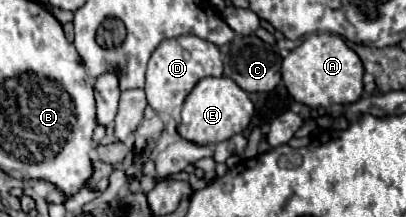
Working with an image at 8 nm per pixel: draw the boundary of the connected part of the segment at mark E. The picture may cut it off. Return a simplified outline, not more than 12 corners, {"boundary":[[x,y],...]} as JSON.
{"boundary":[[231,77],[185,99],[179,135],[199,145],[243,133],[253,103]]}

